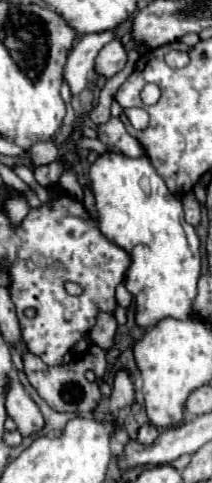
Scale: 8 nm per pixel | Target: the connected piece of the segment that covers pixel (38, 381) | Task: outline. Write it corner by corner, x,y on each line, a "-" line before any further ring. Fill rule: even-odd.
91,346
87,348
87,360
83,356
73,358
67,366
57,366
51,368
47,366
41,358
25,352
23,354
23,362
25,362
25,376
29,378
31,386
37,390
37,394
57,412
73,412
73,414
91,414
99,402
101,402
101,388
97,384
93,384
87,378
89,370
105,370
105,352
99,346

